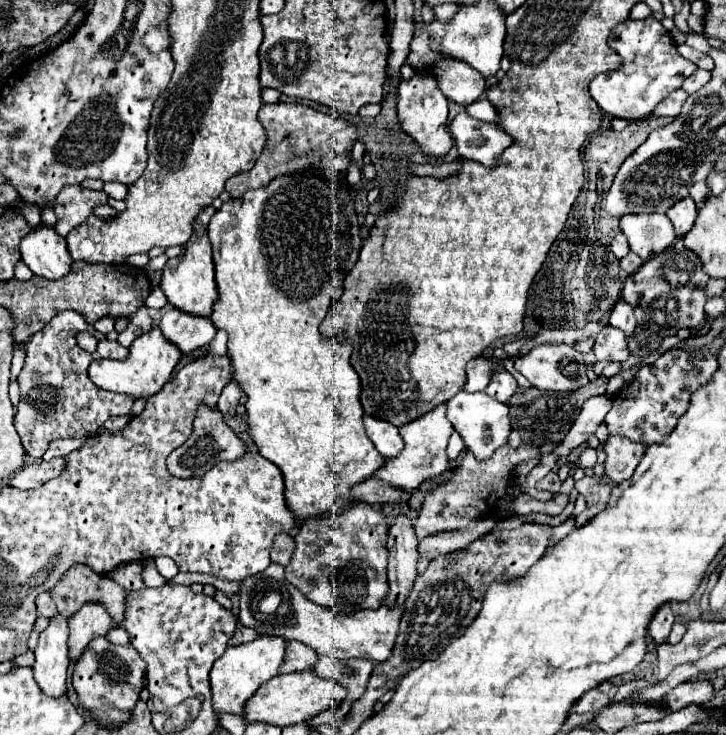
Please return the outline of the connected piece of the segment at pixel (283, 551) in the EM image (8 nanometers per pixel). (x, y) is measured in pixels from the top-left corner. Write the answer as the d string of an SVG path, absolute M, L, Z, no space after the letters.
M296 526L292 528L290 534L276 534L274 536L274 546L270 550L270 558L272 562L276 564L282 564L282 566L288 566L290 558L292 558L292 552L294 552L294 532L296 532Z

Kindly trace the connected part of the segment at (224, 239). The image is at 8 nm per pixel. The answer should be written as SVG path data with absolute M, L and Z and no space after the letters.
M314 174L282 176L266 188L250 190L238 200L224 202L210 218L208 238L220 294L210 318L216 328L228 334L234 380L248 398L244 404L248 414L246 432L258 446L258 452L280 468L286 490L284 500L296 522L342 514L356 502L350 488L368 480L386 464L370 438L366 438L360 382L350 364L350 342L324 340L318 330L362 248L352 192L346 184L332 188L330 182Z

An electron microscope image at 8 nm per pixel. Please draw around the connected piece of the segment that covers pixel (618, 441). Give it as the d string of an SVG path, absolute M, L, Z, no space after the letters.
M608 436L604 442L604 474L616 484L628 480L634 474L640 458L644 456L644 450L646 446L634 446L634 442L626 442L626 438Z

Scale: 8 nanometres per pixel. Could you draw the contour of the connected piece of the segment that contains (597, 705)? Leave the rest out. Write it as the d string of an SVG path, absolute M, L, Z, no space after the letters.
M598 688L586 692L576 704L574 704L574 712L584 714L584 712L600 712L604 706L610 704L610 698L606 694L602 694Z

